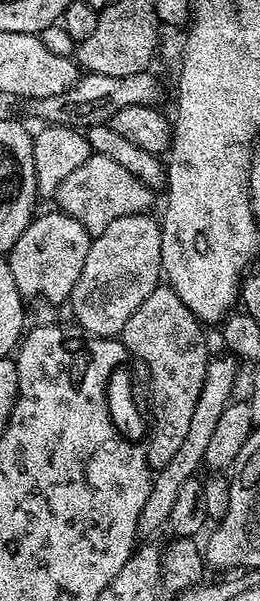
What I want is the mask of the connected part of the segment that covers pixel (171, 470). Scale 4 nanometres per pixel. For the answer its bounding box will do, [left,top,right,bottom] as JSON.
[137,358,239,540]

